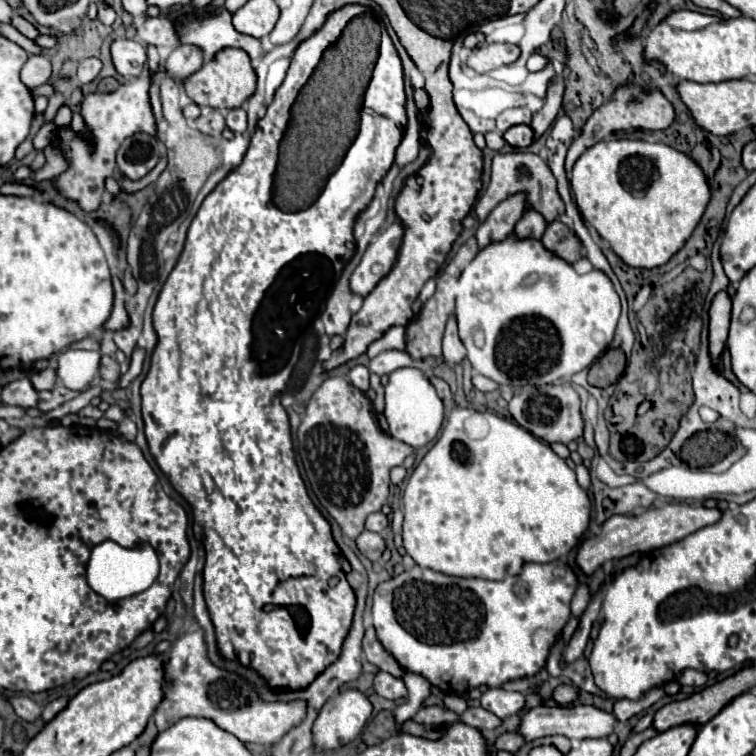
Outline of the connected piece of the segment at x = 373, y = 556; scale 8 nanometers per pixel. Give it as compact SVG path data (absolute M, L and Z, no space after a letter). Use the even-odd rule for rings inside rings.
M362 531L356 539L356 545L362 555L366 555L370 561L378 561L382 551L384 551L384 537L380 533L372 531Z

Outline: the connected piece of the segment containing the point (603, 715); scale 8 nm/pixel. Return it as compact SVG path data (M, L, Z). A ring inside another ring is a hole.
M574 705L574 707L534 707L530 709L522 719L520 725L516 729L518 735L524 737L526 743L532 743L536 739L548 737L548 735L566 735L568 739L600 739L606 737L610 733L614 733L616 727L616 717L612 713L600 711L596 707L588 707L588 705Z

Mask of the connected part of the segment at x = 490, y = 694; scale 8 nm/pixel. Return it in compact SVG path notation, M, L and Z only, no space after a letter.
M486 689L480 697L480 703L486 711L504 719L508 715L518 713L524 707L524 695L506 689Z

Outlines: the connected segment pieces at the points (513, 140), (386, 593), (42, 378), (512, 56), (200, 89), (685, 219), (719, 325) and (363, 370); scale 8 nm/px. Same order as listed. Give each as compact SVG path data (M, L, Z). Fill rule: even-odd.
M514 125L514 127L510 127L510 129L504 133L504 139L506 139L512 147L522 149L522 147L528 147L528 145L532 143L534 131L532 131L530 125Z
M560 561L544 565L526 563L518 575L508 575L504 581L448 577L414 565L376 587L372 625L382 647L404 667L404 671L422 675L442 693L464 695L482 685L500 687L506 681L534 677L544 667L550 645L570 619L570 599L576 587L574 571Z
M48 367L48 369L40 371L40 373L34 373L30 377L30 381L32 381L32 387L36 391L50 391L54 387L54 381L56 381L56 371Z
M484 43L472 51L472 55L466 59L466 65L478 73L488 73L496 67L516 61L518 55L520 55L520 49L516 45L506 45L506 43L488 45L488 43Z
M222 49L220 53L214 55L208 63L204 63L196 73L186 77L182 81L186 95L196 103L196 105L208 105L208 107L240 107L256 89L256 75L250 65L248 55L242 49Z
M616 138L590 147L576 161L570 185L584 221L594 225L598 235L610 243L624 263L644 269L664 265L684 245L710 199L706 177L698 171L698 167L694 167L694 161L688 155L674 151L664 143L648 143L635 138Z
M720 291L710 307L710 355L714 361L720 361L720 353L726 345L728 337L728 323L730 323L730 297L726 291Z
M356 365L356 367L352 367L352 371L350 371L350 381L352 381L352 385L354 387L358 387L360 391L368 391L368 377L370 377L370 371L368 371L368 367L362 367L362 365Z

